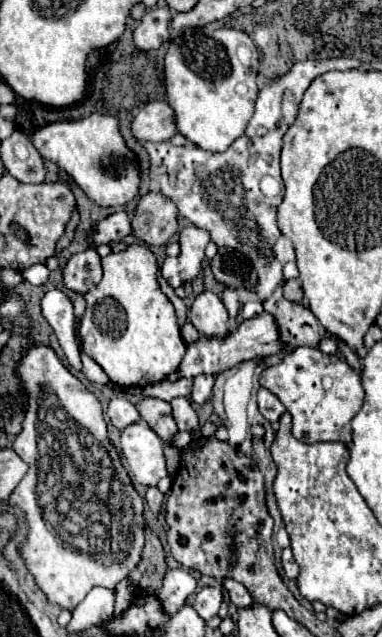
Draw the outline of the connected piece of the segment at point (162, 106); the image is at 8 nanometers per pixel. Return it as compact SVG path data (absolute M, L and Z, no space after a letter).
M151 101L139 109L131 123L137 141L169 141L175 133L175 115L165 101Z

